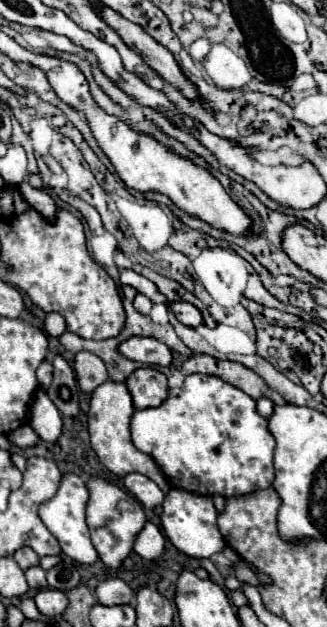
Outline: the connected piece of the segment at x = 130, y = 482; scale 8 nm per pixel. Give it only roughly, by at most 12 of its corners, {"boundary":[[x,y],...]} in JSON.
{"boundary":[[128,473],[124,485],[148,509],[162,505],[164,491],[142,473]]}

